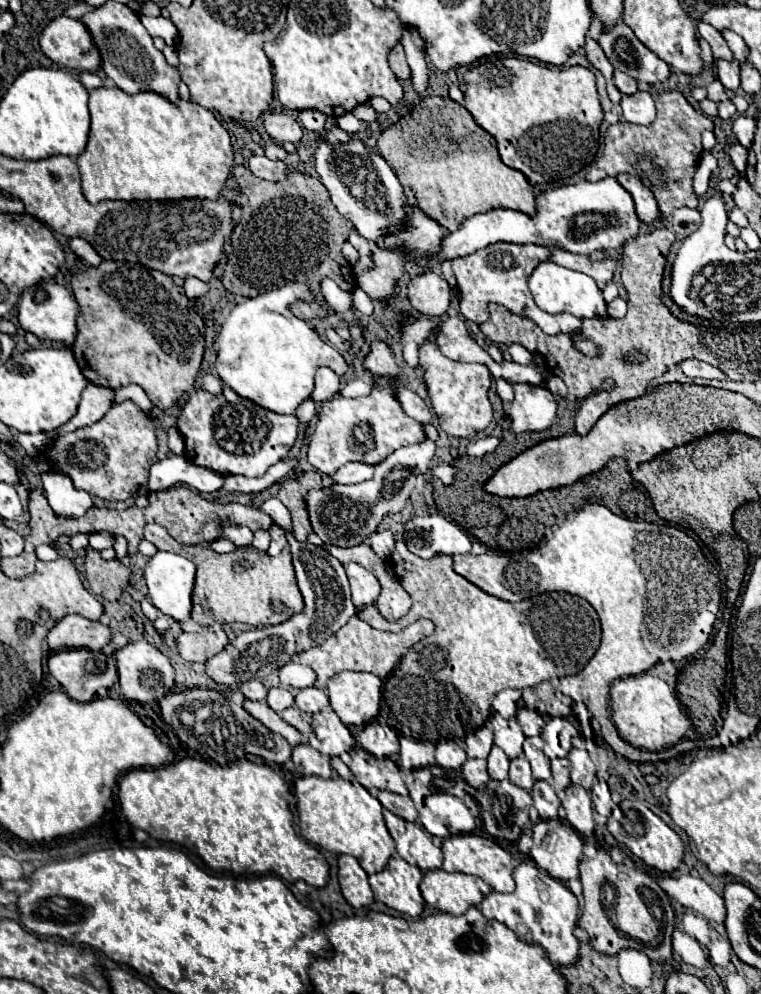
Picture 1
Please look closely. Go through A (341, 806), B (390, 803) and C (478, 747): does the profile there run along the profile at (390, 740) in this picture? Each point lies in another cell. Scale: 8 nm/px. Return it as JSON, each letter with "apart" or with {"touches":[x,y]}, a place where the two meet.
{"A":"apart","B":"apart","C":"apart"}

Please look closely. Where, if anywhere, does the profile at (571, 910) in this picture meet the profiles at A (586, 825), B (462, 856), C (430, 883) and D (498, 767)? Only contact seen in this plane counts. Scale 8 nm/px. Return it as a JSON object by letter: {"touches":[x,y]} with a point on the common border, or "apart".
{"A":"apart","B":{"touches":[514,885]},"C":{"touches":[483,898]},"D":"apart"}

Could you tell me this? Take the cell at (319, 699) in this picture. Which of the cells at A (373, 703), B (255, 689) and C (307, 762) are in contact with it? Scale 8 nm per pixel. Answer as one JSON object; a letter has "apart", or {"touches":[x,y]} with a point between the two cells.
{"A":{"touches":[328,696]},"B":"apart","C":"apart"}

